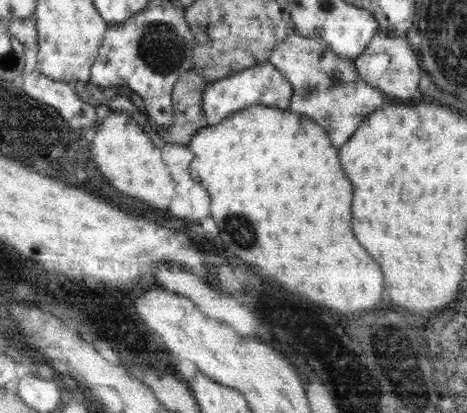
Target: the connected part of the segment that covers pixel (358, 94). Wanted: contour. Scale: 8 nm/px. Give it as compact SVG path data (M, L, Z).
M298 32L288 35L278 42L269 63L280 71L292 87L289 109L326 129L337 149L348 142L348 138L370 113L387 101L380 89L368 85L358 76L354 60L339 57L322 39L305 37Z

